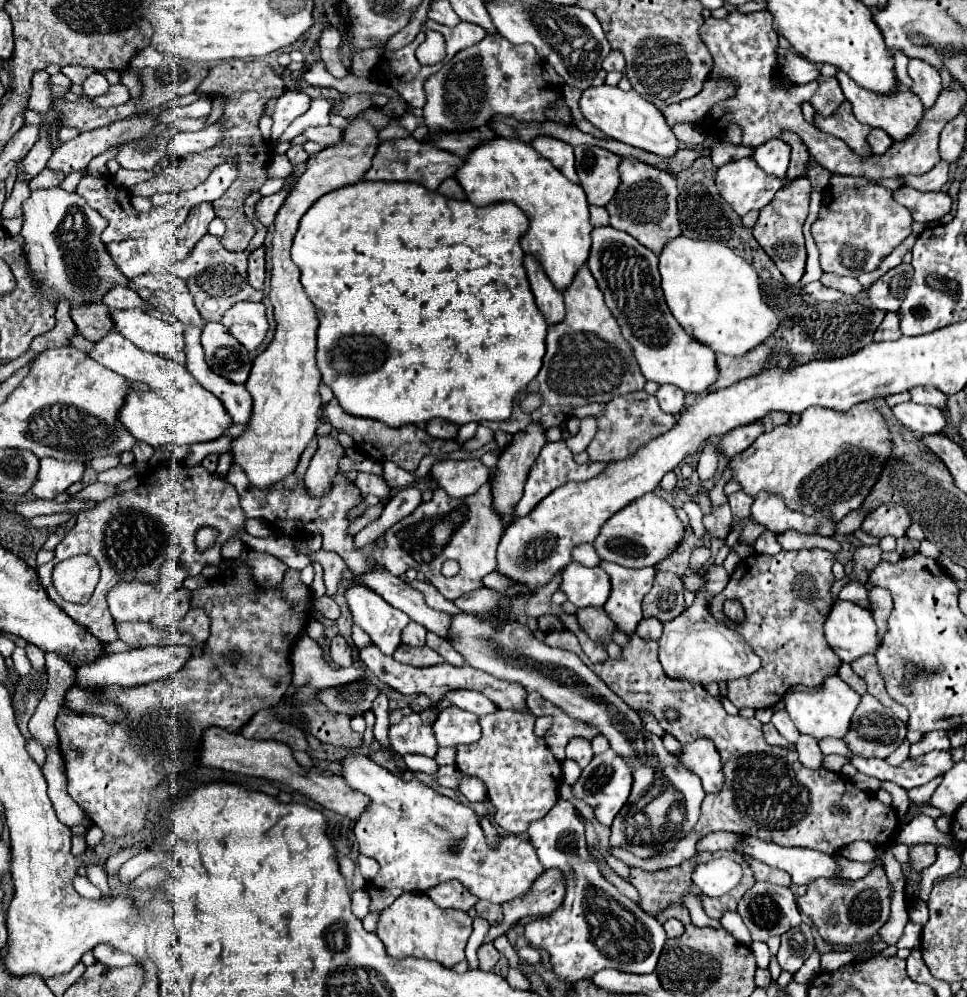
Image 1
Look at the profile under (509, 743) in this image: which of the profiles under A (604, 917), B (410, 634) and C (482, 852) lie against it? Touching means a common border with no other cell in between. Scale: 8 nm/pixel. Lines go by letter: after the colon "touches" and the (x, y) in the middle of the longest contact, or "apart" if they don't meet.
A: touches (543, 816)
B: apart
C: touches (513, 834)

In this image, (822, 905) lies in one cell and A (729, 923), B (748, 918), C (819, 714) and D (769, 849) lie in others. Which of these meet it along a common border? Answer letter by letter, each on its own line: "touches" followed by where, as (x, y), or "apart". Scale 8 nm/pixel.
A: apart
B: touches (798, 909)
C: apart
D: touches (820, 877)

